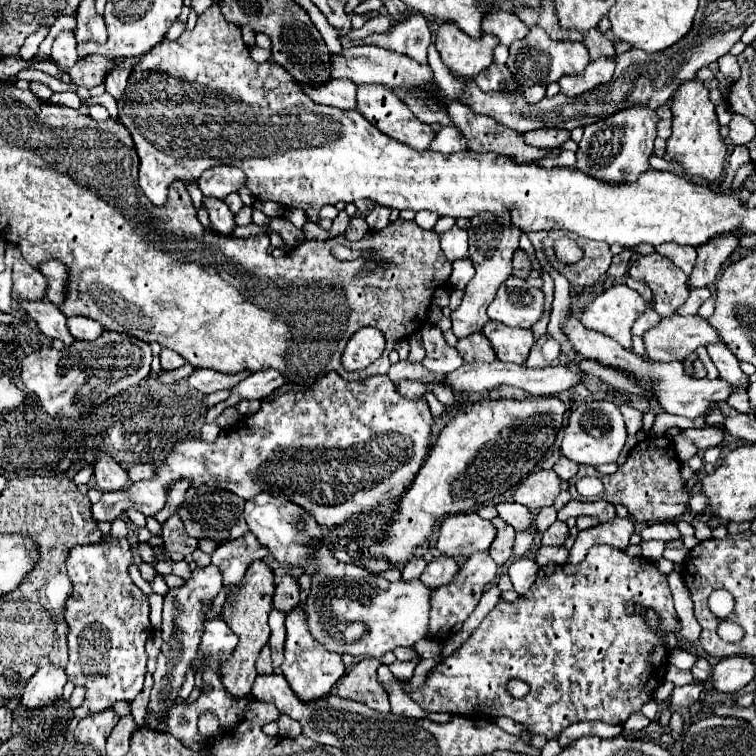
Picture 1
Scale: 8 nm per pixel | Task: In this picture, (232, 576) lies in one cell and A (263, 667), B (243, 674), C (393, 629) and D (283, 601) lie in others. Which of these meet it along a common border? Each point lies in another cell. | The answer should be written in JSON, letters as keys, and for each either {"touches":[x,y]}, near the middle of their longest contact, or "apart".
{"A":"apart","B":{"touches":[245,573]},"C":{"touches":[259,542]},"D":"apart"}

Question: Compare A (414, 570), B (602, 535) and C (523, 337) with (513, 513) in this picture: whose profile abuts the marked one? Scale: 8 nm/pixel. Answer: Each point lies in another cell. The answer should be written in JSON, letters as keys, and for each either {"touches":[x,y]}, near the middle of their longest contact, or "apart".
{"A":"apart","B":"apart","C":"apart"}

